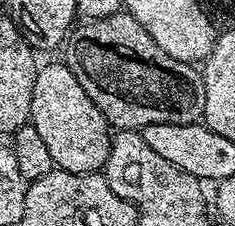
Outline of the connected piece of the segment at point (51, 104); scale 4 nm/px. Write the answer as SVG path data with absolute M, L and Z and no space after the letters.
M57 59L50 65L42 64L35 75L35 91L31 91L31 115L30 122L39 131L43 138L43 144L46 145L47 151L51 154L54 166L63 171L72 173L96 173L104 170L109 154L109 142L111 140L111 126L109 120L91 103L91 95L83 91L79 79L71 71L71 67L66 65L64 60Z

